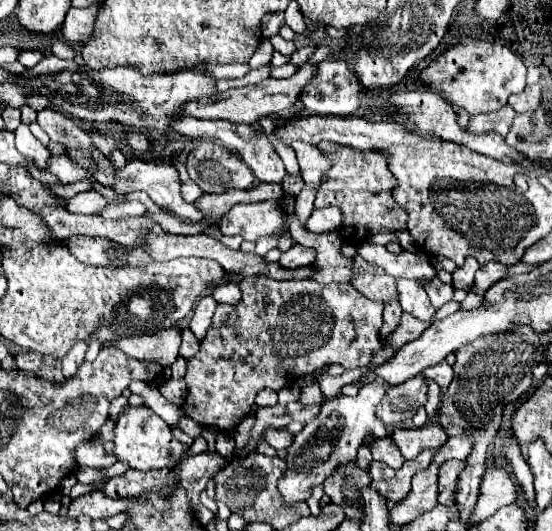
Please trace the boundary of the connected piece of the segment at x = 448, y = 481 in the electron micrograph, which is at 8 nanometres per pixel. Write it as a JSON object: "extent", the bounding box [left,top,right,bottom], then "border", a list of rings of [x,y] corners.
{"extent":[439,460,467,506],"border":[[[449,460],[439,470],[439,504],[451,506],[457,490],[457,480],[461,470],[467,466],[467,460]]]}

